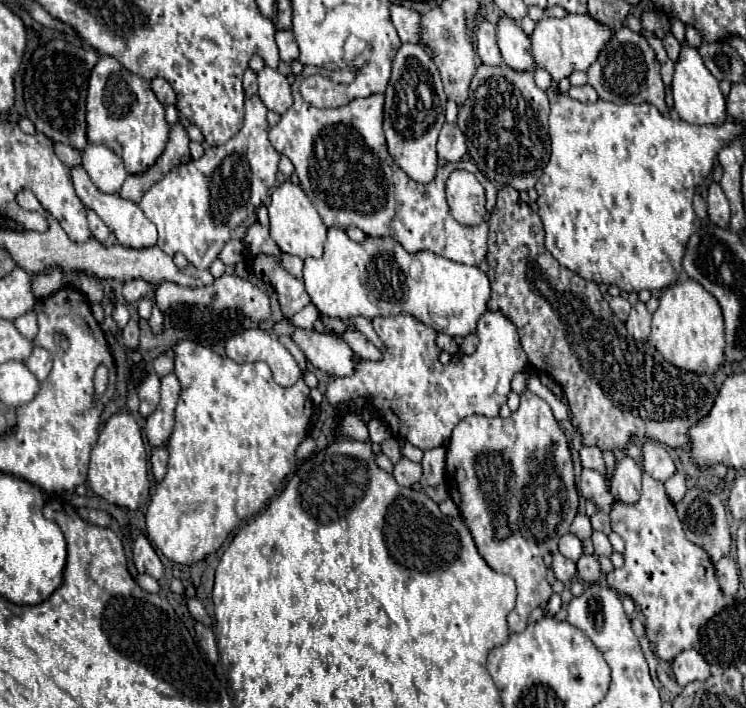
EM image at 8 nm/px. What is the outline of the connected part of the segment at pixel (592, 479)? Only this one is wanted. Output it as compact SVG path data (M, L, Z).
M583 468L581 478L579 478L579 490L587 500L593 500L597 504L597 508L603 512L609 512L611 504L615 502L611 492L607 492L607 488L605 488L603 476L597 470Z

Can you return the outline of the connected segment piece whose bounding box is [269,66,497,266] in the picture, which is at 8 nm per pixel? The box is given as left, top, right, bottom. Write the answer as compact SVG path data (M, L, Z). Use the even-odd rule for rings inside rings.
M305 66L291 86L293 106L281 116L279 124L269 130L269 142L279 154L293 162L301 188L321 214L323 222L337 228L357 226L367 236L391 236L399 240L407 252L429 250L447 260L475 266L485 260L489 218L485 218L479 226L463 226L451 216L445 198L445 182L449 174L453 170L467 170L483 184L487 194L487 214L491 214L497 190L479 172L479 168L469 160L459 160L439 168L437 178L431 184L411 180L389 156L383 134L383 96L373 94L357 98L337 108L315 108L299 94L301 80L313 74L329 76L329 80L337 84L347 84L355 78L355 70L351 68L325 70Z

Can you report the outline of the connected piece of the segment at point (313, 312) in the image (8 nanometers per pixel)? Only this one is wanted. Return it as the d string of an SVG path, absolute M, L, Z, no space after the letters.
M309 304L309 306L307 306L307 308L303 308L301 312L297 312L297 314L295 314L291 320L293 320L293 324L295 324L295 326L299 326L299 328L307 328L307 330L313 330L313 324L315 324L317 316L319 316L317 308Z

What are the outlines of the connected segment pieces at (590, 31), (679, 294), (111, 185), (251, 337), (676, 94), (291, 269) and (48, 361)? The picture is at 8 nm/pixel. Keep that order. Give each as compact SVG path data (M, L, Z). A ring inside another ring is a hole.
M569 14L561 20L545 16L541 22L535 24L535 30L531 34L533 60L539 68L551 74L553 82L561 82L563 78L569 78L573 70L585 72L597 60L599 50L609 42L611 36L613 30L595 22L589 14Z
M689 278L671 284L659 298L659 308L653 314L653 330L649 342L665 360L675 364L677 368L699 374L713 374L723 364L725 348L723 316L717 298Z
M89 144L87 150L81 152L83 168L87 170L93 184L107 194L115 194L121 190L123 180L127 176L125 164L121 156L117 156L105 144Z
M261 328L245 330L229 338L225 354L233 362L267 362L279 386L293 386L301 378L301 368L291 352L273 334Z
M685 42L681 46L679 62L675 64L671 88L673 88L673 110L679 114L681 120L695 126L721 126L725 122L727 118L725 96L719 90L719 82L705 68L699 52L695 48L689 48Z
M281 254L281 264L295 278L301 278L303 276L303 260L301 258L291 256L291 254Z
M35 346L29 360L27 360L27 368L39 378L39 380L45 380L53 368L53 356L49 356L49 350L41 348L41 346Z

